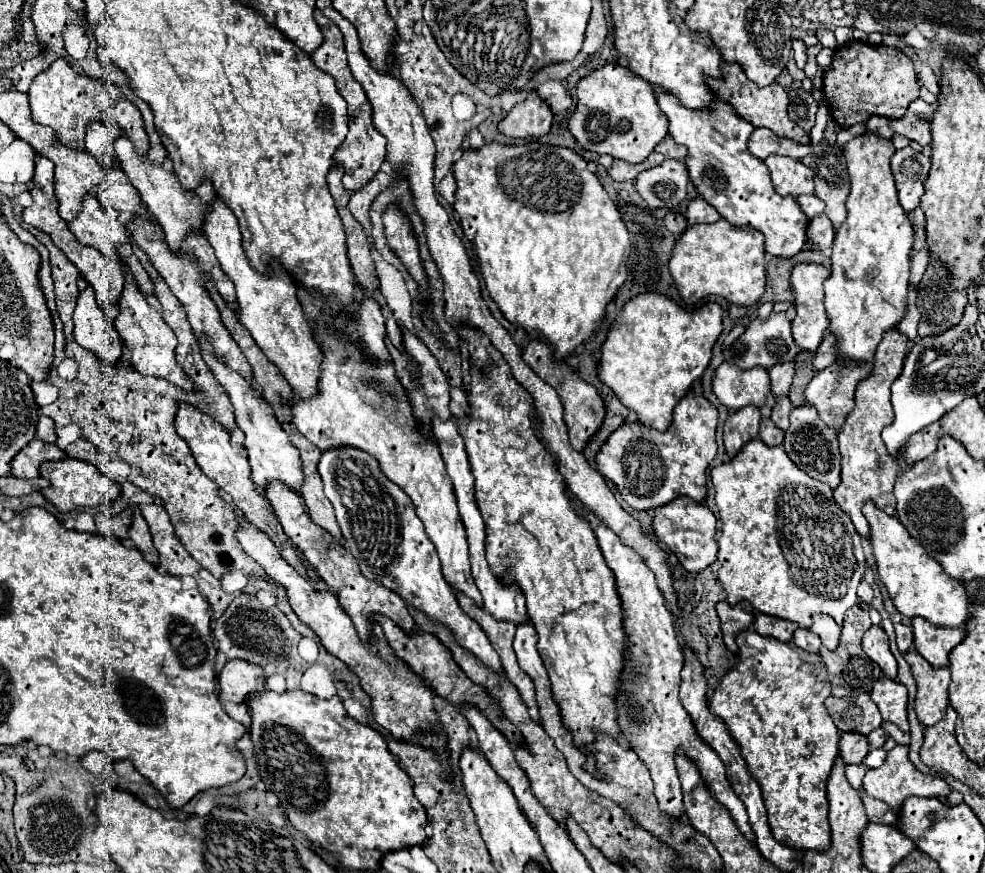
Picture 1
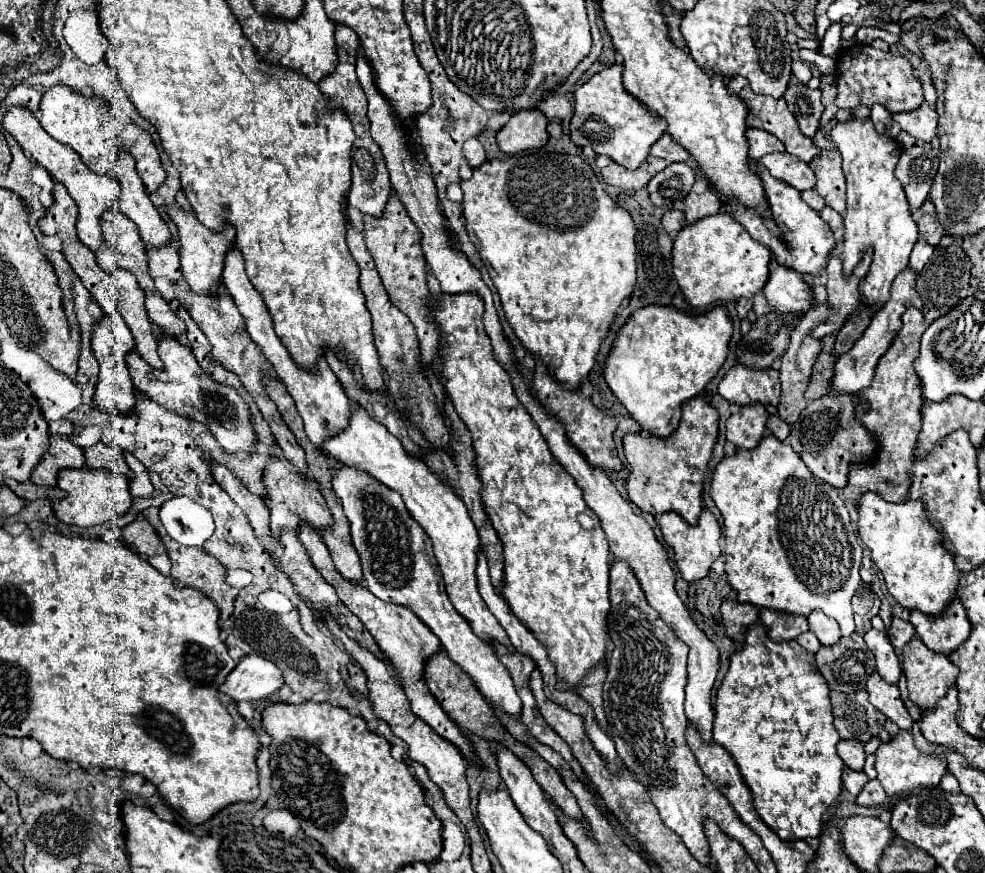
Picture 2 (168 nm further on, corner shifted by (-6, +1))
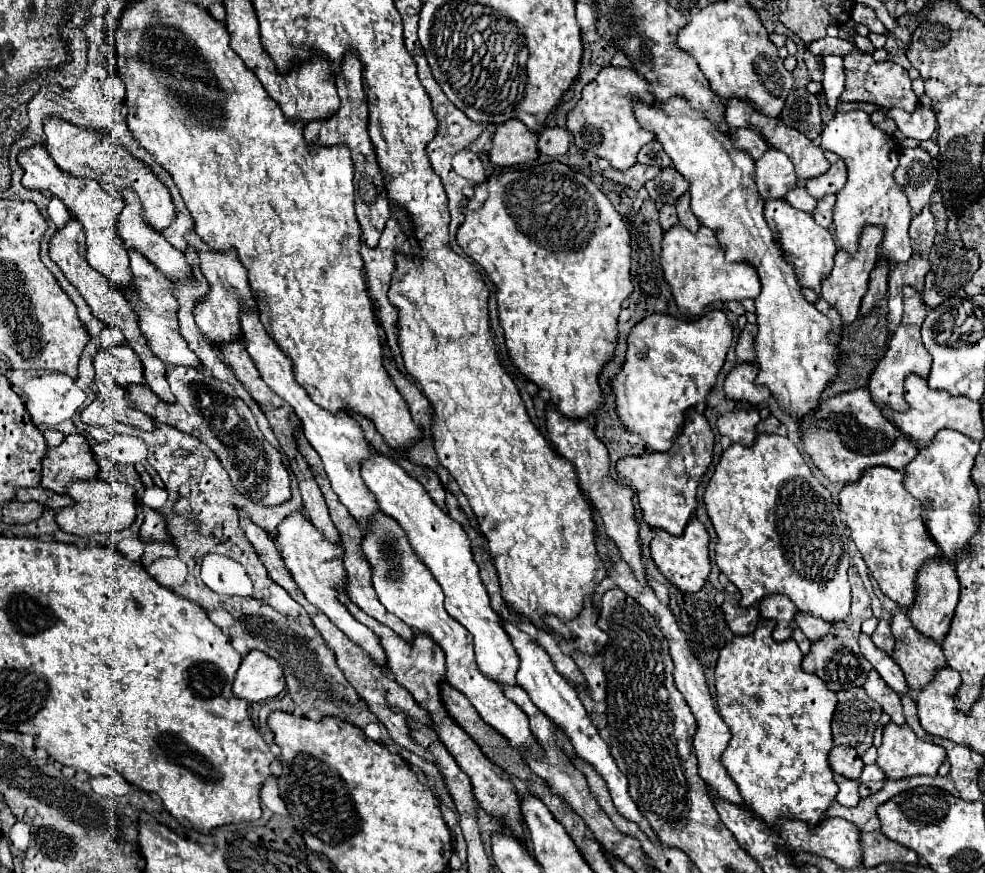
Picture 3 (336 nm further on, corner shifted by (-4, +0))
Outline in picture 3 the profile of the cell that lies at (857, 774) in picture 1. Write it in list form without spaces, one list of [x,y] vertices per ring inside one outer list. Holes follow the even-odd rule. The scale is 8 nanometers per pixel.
[[[835,774],[835,782],[839,784],[839,794],[837,794],[837,802],[839,804],[851,808],[851,806],[855,806],[861,800],[861,796],[859,796],[859,782],[857,780],[851,780],[851,778]]]

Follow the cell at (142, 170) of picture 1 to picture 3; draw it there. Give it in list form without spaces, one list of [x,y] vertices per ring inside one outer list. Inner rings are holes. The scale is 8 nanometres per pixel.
[[[197,250],[197,254],[201,260],[199,268],[201,268],[205,280],[209,282],[209,288],[207,288],[207,294],[203,298],[199,298],[195,304],[195,310],[193,310],[195,322],[211,344],[219,344],[223,340],[233,340],[235,336],[241,334],[241,328],[239,328],[239,310],[241,308],[239,306],[245,302],[249,306],[255,306],[255,300],[251,296],[251,288],[247,282],[247,272],[235,250],[229,250],[229,252]]]

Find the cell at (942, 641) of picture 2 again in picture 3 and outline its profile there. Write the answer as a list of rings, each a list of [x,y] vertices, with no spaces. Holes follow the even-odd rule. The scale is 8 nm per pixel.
[[[945,556],[941,560],[933,560],[933,564],[921,568],[921,576],[917,576],[917,582],[919,580],[921,580],[921,596],[917,598],[917,604],[907,612],[909,620],[923,636],[941,644],[951,628],[955,606],[959,600],[959,580],[955,574],[955,564],[951,560],[945,560]]]

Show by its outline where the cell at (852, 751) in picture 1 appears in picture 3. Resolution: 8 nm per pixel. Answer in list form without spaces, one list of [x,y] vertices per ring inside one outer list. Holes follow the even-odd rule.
[[[835,746],[829,754],[829,764],[837,774],[851,780],[857,780],[863,770],[863,760],[853,746]]]

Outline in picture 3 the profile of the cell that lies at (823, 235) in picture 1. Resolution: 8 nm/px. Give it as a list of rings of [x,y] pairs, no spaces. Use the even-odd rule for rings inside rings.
[[[825,196],[823,200],[819,200],[817,208],[813,210],[813,218],[819,226],[823,228],[831,228],[833,226],[833,210],[835,210],[835,196]]]

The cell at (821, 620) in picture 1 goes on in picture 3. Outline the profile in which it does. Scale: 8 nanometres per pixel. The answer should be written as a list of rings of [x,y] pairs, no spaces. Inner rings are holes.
[[[797,612],[797,626],[803,630],[803,634],[811,642],[821,640],[829,632],[829,628],[831,628],[829,624],[825,624],[825,620],[821,620],[819,616],[813,616],[809,612]]]

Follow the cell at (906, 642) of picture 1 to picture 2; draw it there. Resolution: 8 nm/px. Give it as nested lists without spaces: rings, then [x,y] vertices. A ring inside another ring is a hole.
[[[893,617],[891,627],[887,629],[887,637],[889,637],[891,645],[893,645],[897,651],[899,651],[899,649],[903,649],[903,647],[905,647],[905,643],[909,643],[909,639],[913,637],[913,633],[915,633],[913,625],[911,625],[909,621],[899,619],[899,617]]]

